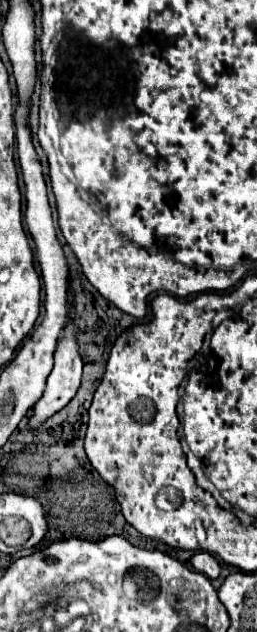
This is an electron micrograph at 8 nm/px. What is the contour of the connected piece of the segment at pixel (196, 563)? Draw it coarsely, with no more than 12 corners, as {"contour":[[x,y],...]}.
{"contour":[[197,551],[191,557],[195,571],[217,579],[221,573],[211,553]]}

